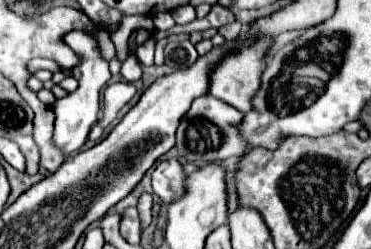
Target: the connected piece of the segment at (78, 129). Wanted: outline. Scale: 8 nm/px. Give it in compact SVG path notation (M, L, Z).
M72 31L72 33L64 35L64 43L68 47L72 47L82 57L82 63L72 69L74 77L80 81L80 87L74 93L70 93L62 99L56 99L54 105L52 105L52 111L56 115L54 143L64 153L76 153L84 145L84 141L88 139L88 133L90 133L92 125L98 121L98 93L110 81L110 71L108 71L108 63L100 57L96 39L92 35L88 35L84 31Z

